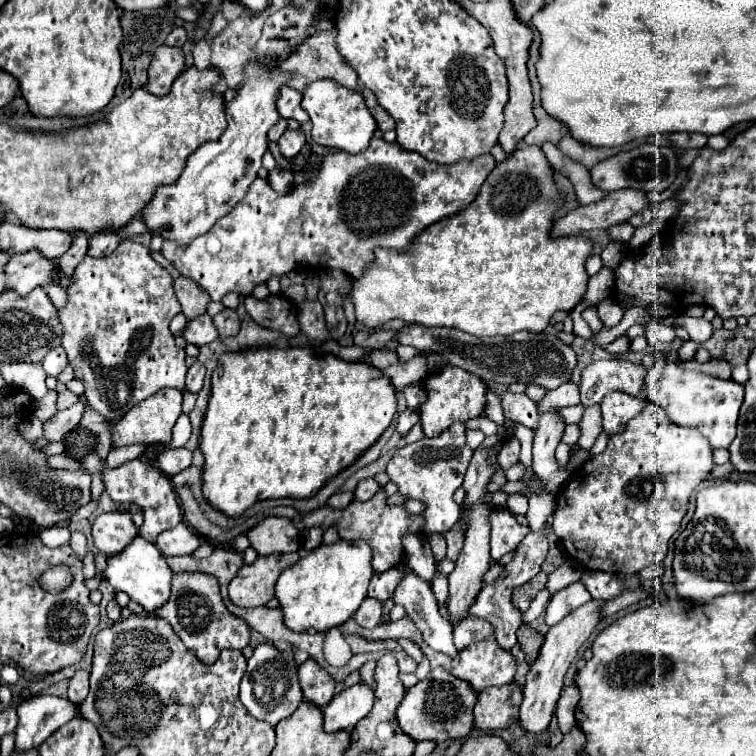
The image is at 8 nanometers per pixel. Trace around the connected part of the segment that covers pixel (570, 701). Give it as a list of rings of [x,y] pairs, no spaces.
[[[573,683],[573,685],[569,685],[569,687],[565,687],[565,689],[561,691],[561,697],[559,697],[557,709],[555,709],[555,717],[557,717],[559,729],[561,729],[563,733],[567,733],[567,731],[573,727],[573,723],[575,723],[573,711],[575,711],[577,703],[579,703],[579,689],[577,689],[577,685]]]

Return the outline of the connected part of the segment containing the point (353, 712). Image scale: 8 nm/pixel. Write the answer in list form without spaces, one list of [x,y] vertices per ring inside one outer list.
[[[357,683],[349,689],[343,689],[335,695],[327,707],[323,707],[325,715],[325,731],[333,733],[339,729],[351,731],[361,717],[365,717],[375,703],[375,693],[369,685]]]

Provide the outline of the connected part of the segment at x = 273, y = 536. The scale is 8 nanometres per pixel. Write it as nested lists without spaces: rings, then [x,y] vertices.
[[[265,517],[253,529],[247,531],[247,539],[259,555],[301,549],[299,531],[287,517]]]

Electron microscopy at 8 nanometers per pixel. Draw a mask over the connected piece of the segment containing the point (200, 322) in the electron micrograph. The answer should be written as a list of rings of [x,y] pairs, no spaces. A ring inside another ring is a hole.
[[[201,315],[201,317],[197,317],[197,319],[187,323],[187,327],[183,331],[183,337],[185,337],[187,343],[203,347],[203,345],[211,343],[213,339],[217,339],[219,333],[217,333],[211,317],[209,315]]]

